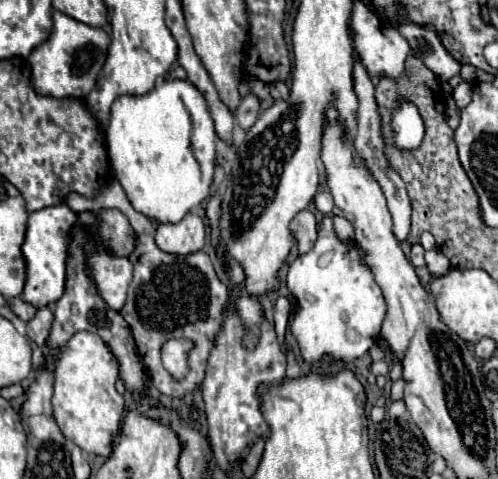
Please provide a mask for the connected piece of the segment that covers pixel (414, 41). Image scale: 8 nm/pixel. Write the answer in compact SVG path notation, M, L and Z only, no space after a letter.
M400 22L400 26L396 26L400 30L400 34L406 38L406 42L410 44L412 52L424 60L424 64L442 80L450 80L454 74L460 72L460 62L456 62L448 50L442 46L440 36L432 34L430 30L426 30L420 24L412 24L412 22Z

